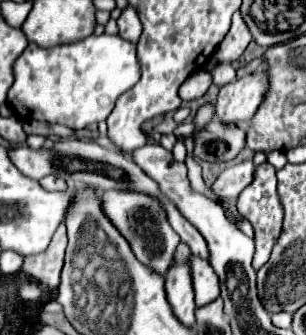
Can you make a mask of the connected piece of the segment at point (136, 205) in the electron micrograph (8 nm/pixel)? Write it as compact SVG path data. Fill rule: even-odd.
M116 190L102 192L102 200L104 212L112 220L112 224L124 234L124 238L128 238L136 258L152 270L164 274L174 258L180 238L176 238L176 232L168 226L168 220L164 218L164 210L160 210L160 204L154 198L148 198L146 194L120 194Z

